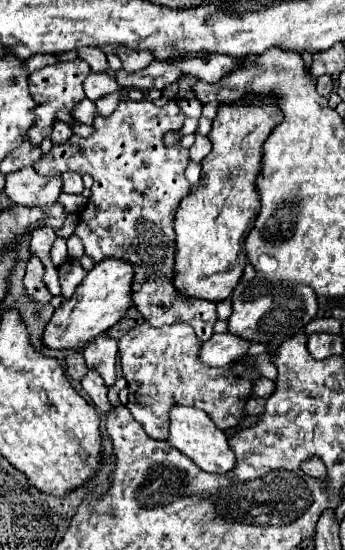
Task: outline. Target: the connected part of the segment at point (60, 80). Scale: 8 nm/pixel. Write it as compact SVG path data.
M72 60L72 62L56 62L52 66L46 66L42 70L36 70L30 74L30 88L32 88L32 98L36 102L36 124L28 132L28 138L32 144L40 146L42 140L50 138L56 114L58 112L72 112L74 106L84 100L84 80L90 74L90 66L84 60Z

